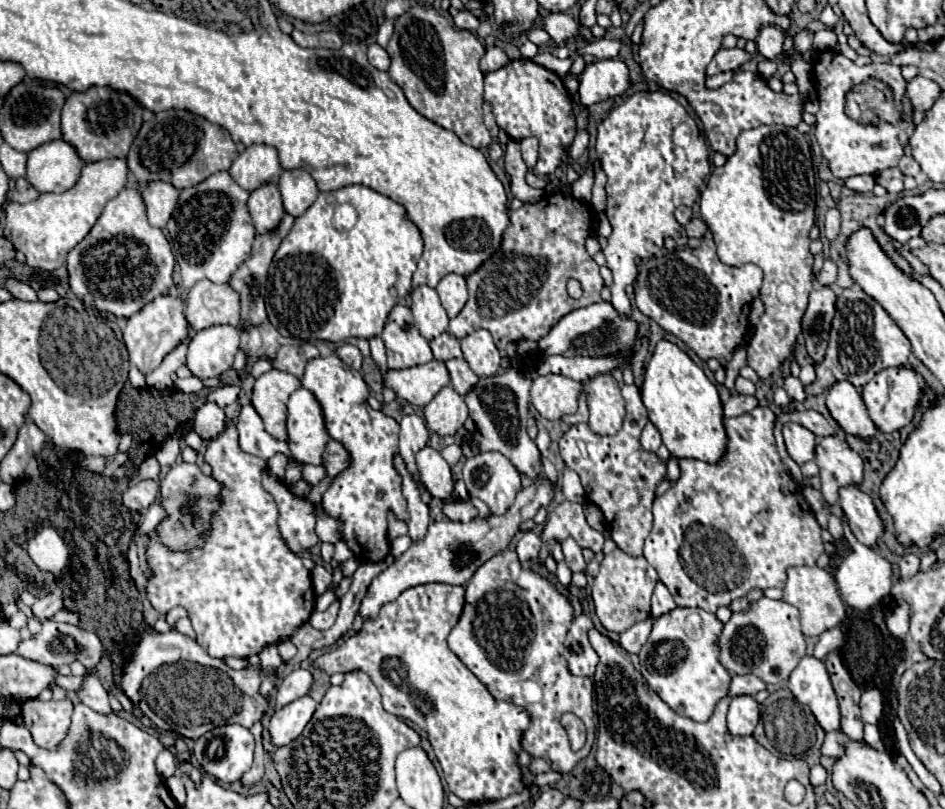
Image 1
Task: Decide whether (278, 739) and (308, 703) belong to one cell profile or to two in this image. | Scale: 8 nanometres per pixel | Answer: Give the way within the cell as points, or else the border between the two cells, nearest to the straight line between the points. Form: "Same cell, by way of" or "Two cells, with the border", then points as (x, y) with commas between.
Same cell, by way of (293, 712)

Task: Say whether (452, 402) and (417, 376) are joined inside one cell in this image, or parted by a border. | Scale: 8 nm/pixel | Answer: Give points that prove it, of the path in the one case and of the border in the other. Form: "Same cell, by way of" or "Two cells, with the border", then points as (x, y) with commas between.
Two cells, with the border (421, 410), (426, 408), (426, 405), (440, 392), (440, 389), (450, 386)

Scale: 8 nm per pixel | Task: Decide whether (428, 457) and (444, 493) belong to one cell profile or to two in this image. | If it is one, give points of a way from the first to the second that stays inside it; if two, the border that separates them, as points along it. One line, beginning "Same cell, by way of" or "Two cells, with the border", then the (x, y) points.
Same cell, by way of (434, 474)

